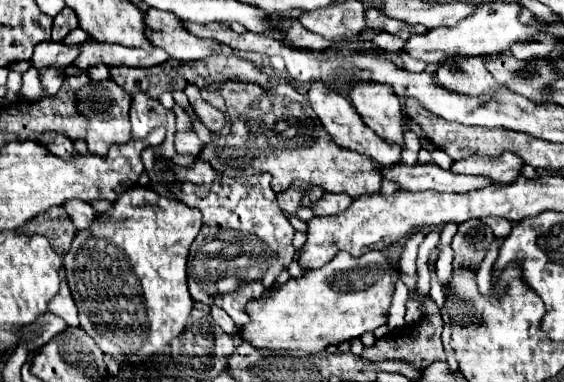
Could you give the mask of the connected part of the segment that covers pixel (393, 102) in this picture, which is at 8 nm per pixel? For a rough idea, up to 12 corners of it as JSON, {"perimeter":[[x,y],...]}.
{"perimeter":[[360,81],[350,103],[390,143],[404,145],[404,113],[388,85]]}

